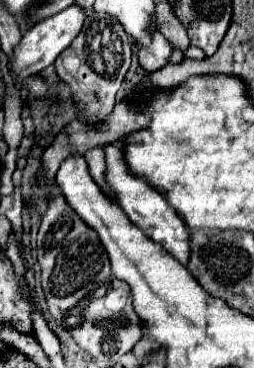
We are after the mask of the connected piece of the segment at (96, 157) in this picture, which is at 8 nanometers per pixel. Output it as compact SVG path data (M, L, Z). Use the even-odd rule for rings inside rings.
M94 148L94 150L88 150L86 152L86 162L88 162L88 168L90 168L90 174L92 174L92 178L100 184L100 188L108 194L108 196L112 196L110 194L110 190L108 190L108 186L106 184L102 184L102 176L104 176L104 152L102 152L102 148Z

